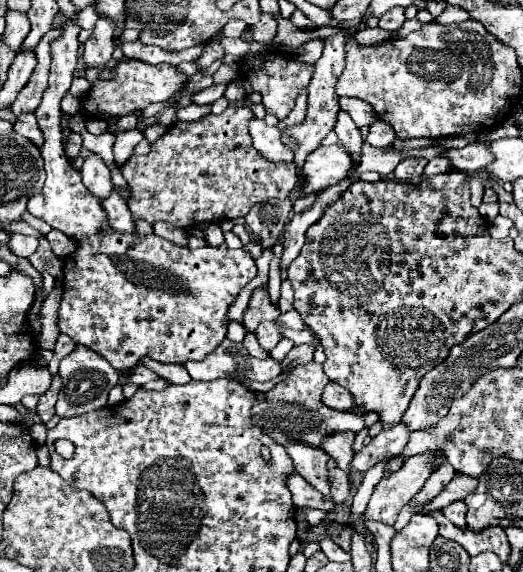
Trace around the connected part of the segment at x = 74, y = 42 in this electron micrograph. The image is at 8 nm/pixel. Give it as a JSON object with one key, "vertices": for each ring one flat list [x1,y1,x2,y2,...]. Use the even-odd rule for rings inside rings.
{"vertices":[[64,19,58,29,60,37,50,43,50,85,44,91,42,103,34,113,46,139,42,147,42,159,48,177,44,189,36,197,28,199,28,213,40,217,50,227,78,239,80,243,78,253,72,255,74,263,64,263,64,293,58,309,58,327,78,345,86,345,88,349,100,353,118,371,134,367,140,357,152,357,162,363,202,361,224,341,228,309,236,301,238,293,256,277,256,263,252,255,244,249,230,249,226,245,188,249,178,247,156,235,136,235,134,239,130,239,128,235,114,235,114,231,106,231,106,211,102,211,98,199,94,199,94,195,90,195,90,191,84,187,80,173,72,167,66,167,62,133,58,127,58,111,60,99,70,89,70,81,76,69,80,27,72,19]]}

